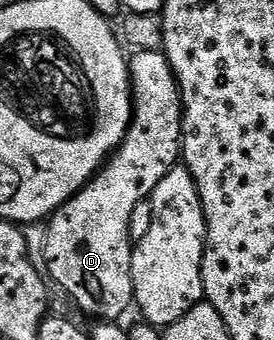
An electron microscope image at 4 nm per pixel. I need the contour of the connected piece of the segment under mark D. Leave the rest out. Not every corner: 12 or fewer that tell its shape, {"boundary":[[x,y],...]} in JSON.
{"boundary":[[129,59],[120,147],[47,223],[45,270],[82,316],[134,306],[135,205],[181,159],[181,90]]}

